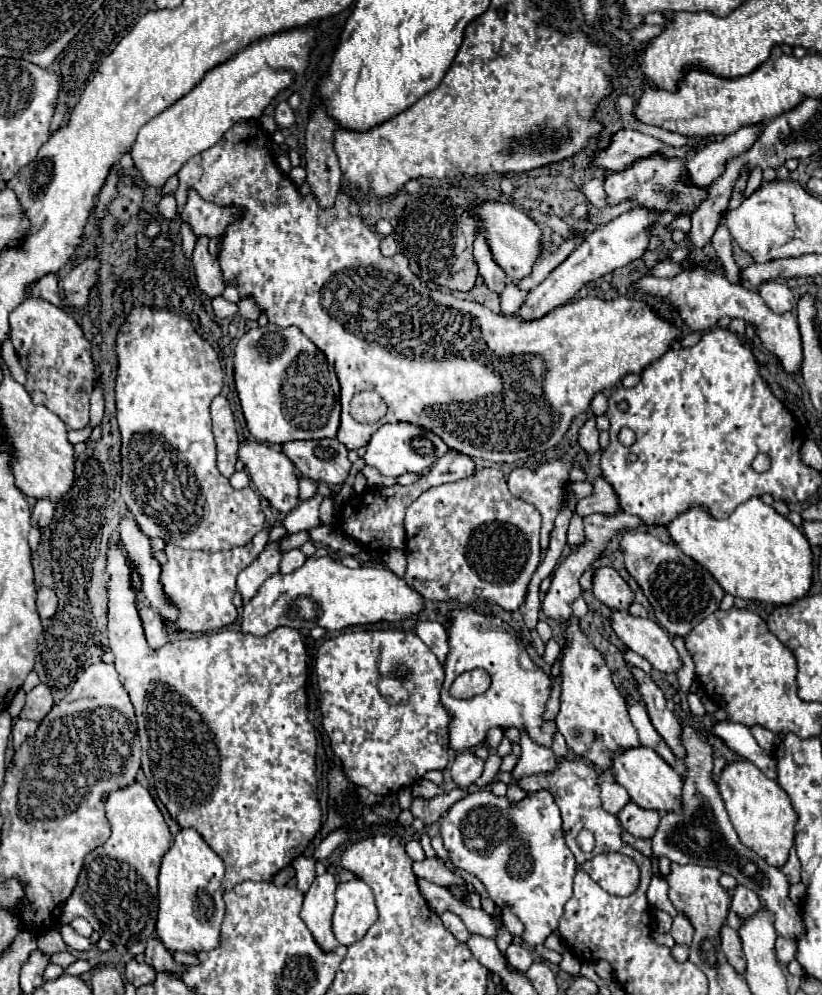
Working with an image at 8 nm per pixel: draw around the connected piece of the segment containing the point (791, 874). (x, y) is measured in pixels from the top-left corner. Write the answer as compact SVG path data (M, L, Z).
M790 849L788 861L782 865L782 873L788 877L790 883L798 883L800 881L800 861L798 861L794 849Z

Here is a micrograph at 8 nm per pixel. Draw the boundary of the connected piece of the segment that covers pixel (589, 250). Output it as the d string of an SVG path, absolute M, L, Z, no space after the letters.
M636 205L630 211L622 213L620 217L612 219L606 225L600 225L598 229L594 229L590 235L584 237L584 241L568 255L568 259L564 263L560 263L536 289L532 289L526 297L526 301L522 303L522 307L518 309L516 317L520 317L522 321L534 321L534 319L542 319L546 317L550 311L554 311L560 305L570 303L576 293L590 281L596 281L600 277L604 277L606 273L612 273L618 267L624 267L636 259L640 259L650 243L650 227L654 227L654 223L660 219L660 211L644 207L644 205Z

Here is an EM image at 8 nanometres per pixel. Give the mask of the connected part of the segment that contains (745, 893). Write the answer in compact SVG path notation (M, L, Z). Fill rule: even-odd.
M736 885L730 907L732 907L740 917L750 917L752 913L756 913L756 911L762 907L762 903L760 903L758 895L756 895L752 889L742 887L742 885Z

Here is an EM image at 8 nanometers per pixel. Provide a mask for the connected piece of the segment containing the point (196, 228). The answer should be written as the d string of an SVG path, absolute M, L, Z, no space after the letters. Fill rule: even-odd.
M190 191L188 203L186 203L180 219L192 227L192 231L198 239L200 237L212 239L212 237L222 235L222 231L226 229L226 223L230 223L230 219L234 219L234 215L230 215L230 211L226 211L226 207L214 207L214 203L206 203L198 197L196 191Z

